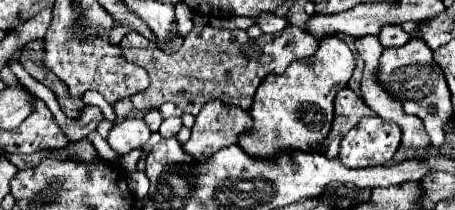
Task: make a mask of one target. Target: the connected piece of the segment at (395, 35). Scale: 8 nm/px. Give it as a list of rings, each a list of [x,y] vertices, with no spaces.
[[[382,25],[378,39],[382,47],[400,47],[410,39],[410,35],[400,25]]]

